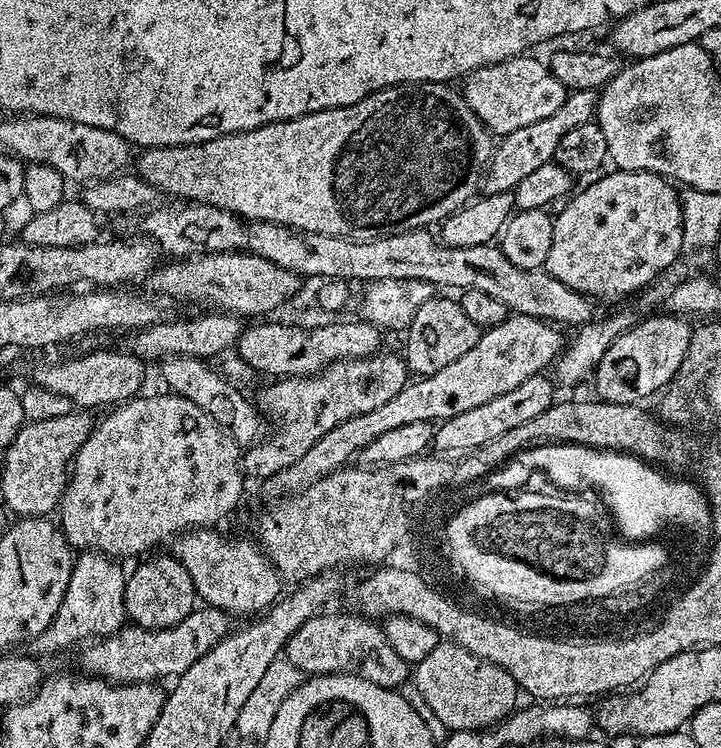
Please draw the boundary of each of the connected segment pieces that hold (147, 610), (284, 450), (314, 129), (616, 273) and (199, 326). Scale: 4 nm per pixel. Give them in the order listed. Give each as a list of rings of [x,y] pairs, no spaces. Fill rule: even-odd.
[[[171,554],[151,555],[143,559],[136,570],[127,575],[124,583],[124,611],[137,627],[164,629],[177,625],[195,611],[198,597],[190,572]]]
[[[384,350],[357,360],[335,360],[313,376],[290,376],[265,383],[268,385],[260,392],[258,407],[267,423],[269,420],[276,429],[272,440],[261,439],[243,453],[243,471],[249,477],[257,476],[260,482],[270,479],[278,470],[286,470],[286,466],[298,462],[298,458],[302,458],[322,434],[330,434],[338,422],[346,422],[346,418],[358,414],[370,414],[370,410],[378,410],[378,406],[390,402],[409,379],[408,365],[403,359]]]
[[[427,82],[423,84],[395,84],[389,88],[383,88],[378,90],[374,94],[370,94],[366,98],[362,98],[358,102],[354,102],[350,106],[345,108],[331,108],[330,110],[318,110],[317,112],[311,112],[305,116],[299,116],[293,120],[279,120],[273,124],[267,124],[266,126],[258,126],[254,130],[246,130],[245,132],[235,132],[234,134],[226,134],[225,136],[219,136],[213,140],[207,140],[201,144],[179,144],[178,146],[170,146],[169,148],[145,148],[139,153],[140,157],[135,157],[134,168],[138,175],[146,182],[150,182],[150,186],[154,186],[160,191],[161,194],[167,194],[168,192],[172,196],[178,196],[179,201],[191,202],[194,204],[209,204],[215,208],[221,208],[227,212],[232,212],[236,216],[243,218],[248,222],[263,222],[266,224],[284,224],[288,228],[295,228],[302,232],[317,232],[318,234],[330,234],[331,236],[348,236],[352,240],[372,240],[375,236],[393,236],[394,234],[402,234],[403,232],[414,232],[417,230],[427,229],[429,226],[439,225],[440,221],[444,220],[450,214],[454,214],[465,204],[469,203],[481,191],[482,181],[486,175],[486,169],[489,164],[492,163],[492,154],[494,151],[494,136],[489,132],[488,128],[480,119],[478,119],[474,113],[470,110],[470,106],[464,101],[463,95],[459,91],[456,92],[447,83],[441,82],[439,84],[429,84]]]
[[[611,171],[612,172],[606,173],[605,176],[602,176],[603,174],[597,175],[595,177],[597,180],[594,181],[593,184],[586,185],[580,193],[577,191],[575,195],[563,205],[565,208],[562,209],[560,213],[558,211],[555,213],[554,242],[550,245],[550,258],[546,265],[548,273],[554,278],[558,278],[558,282],[566,282],[566,286],[570,286],[570,290],[580,292],[583,296],[587,296],[596,302],[599,302],[599,300],[620,300],[623,296],[634,295],[639,288],[646,287],[655,276],[662,275],[663,272],[675,262],[676,255],[681,255],[683,246],[683,210],[681,208],[681,193],[674,187],[673,181],[659,176],[658,174],[654,174],[653,172]]]
[[[205,311],[204,316],[192,316],[189,320],[165,319],[149,328],[138,328],[131,333],[132,355],[139,356],[145,362],[159,361],[166,356],[196,356],[199,360],[211,361],[213,356],[231,352],[240,341],[246,327],[245,321],[231,312]]]

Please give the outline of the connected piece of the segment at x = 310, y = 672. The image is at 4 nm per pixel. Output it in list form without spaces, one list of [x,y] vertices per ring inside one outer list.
[[[325,611],[319,616],[310,618],[304,623],[284,647],[286,659],[308,676],[353,676],[362,678],[362,682],[374,682],[374,686],[382,686],[396,690],[401,684],[410,680],[410,665],[390,646],[383,627],[375,619],[363,614],[350,616],[346,612]]]

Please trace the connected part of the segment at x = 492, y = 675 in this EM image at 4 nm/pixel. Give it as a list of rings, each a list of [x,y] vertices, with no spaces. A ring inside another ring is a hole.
[[[451,642],[437,643],[436,648],[430,650],[430,654],[426,654],[426,658],[422,658],[422,662],[414,665],[414,681],[419,693],[426,698],[427,705],[434,710],[439,721],[453,732],[491,728],[492,725],[499,724],[501,720],[511,715],[518,704],[516,702],[516,696],[518,697],[516,683],[514,678],[510,678],[510,674],[506,674],[506,670],[494,666],[488,660],[480,660],[474,654],[470,654],[464,648],[459,648],[458,645]]]

